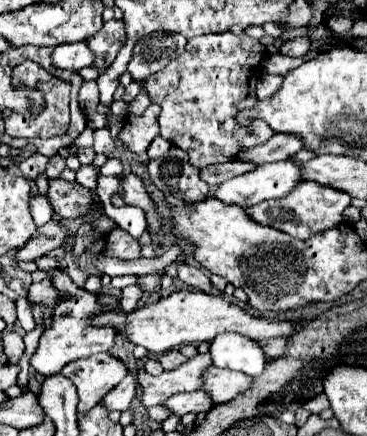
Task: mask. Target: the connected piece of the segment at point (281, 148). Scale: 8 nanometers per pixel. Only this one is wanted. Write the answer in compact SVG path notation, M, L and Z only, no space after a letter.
M275 134L269 138L265 144L255 146L253 150L239 154L239 160L251 160L257 164L267 164L267 162L279 162L285 158L295 156L299 150L303 150L303 140L297 134Z

